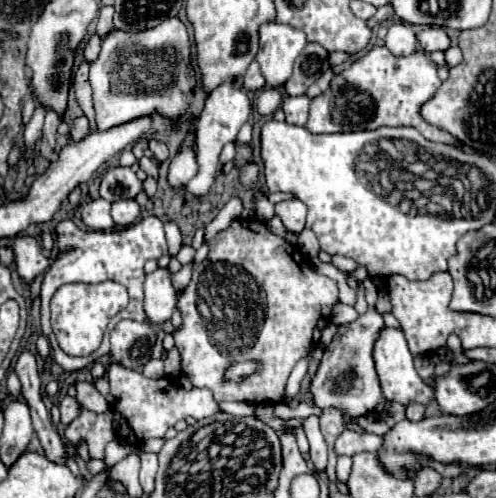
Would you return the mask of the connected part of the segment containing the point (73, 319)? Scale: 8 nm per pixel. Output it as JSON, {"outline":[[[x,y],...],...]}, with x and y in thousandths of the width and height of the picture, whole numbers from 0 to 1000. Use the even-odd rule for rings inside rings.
{"outline":[[[208,564],[196,572],[139,568],[119,576],[103,600],[103,653],[107,669],[115,673],[119,697],[135,713],[183,713],[204,693],[220,641],[248,624],[256,608],[256,580],[248,580],[248,572],[232,564]]]}

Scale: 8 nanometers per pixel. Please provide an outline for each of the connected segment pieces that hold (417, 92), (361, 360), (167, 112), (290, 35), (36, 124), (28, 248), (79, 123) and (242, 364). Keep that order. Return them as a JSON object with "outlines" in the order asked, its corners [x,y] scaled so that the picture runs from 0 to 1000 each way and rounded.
{"outlines":[[[[752,94],[740,110],[724,114],[696,143],[671,155],[667,175],[627,203],[619,259],[627,267],[692,267],[692,263],[748,263],[772,251],[784,255],[837,255],[857,279],[877,287],[925,291],[909,267],[853,243],[845,211],[861,207],[885,179],[889,159],[881,131],[853,102],[821,114],[796,114],[780,94]]],[[[740,584],[740,608],[744,608],[744,624],[736,633],[724,633],[712,649],[688,653],[679,661],[671,685],[663,689],[663,697],[655,697],[655,705],[651,705],[643,741],[627,761],[631,809],[643,821],[683,817],[683,821],[692,821],[692,829],[700,829],[708,837],[728,837],[728,833],[744,833],[744,829],[764,829],[780,809],[772,801],[772,785],[764,777],[764,761],[760,761],[752,717],[748,717],[752,689],[756,689],[764,665],[772,661],[772,637],[756,624],[752,584]]],[[[345,34],[288,66],[228,58],[208,78],[200,118],[183,127],[179,167],[188,175],[200,263],[304,231],[325,231],[361,251],[361,239],[377,227],[389,203],[397,171],[385,135],[385,82],[377,54],[357,34]]],[[[542,42],[522,58],[518,122],[546,175],[567,175],[587,155],[591,127],[615,90],[615,66],[587,50]]],[[[79,211],[79,215],[71,219],[63,243],[58,243],[54,255],[50,255],[50,287],[54,287],[54,295],[58,295],[54,315],[67,315],[67,295],[71,295],[75,279],[83,275],[83,259],[87,259],[87,235],[91,235],[91,227],[95,227],[95,215],[91,215],[91,211]]],[[[58,472],[26,476],[26,480],[14,480],[10,496],[18,496],[18,500],[30,508],[34,548],[38,548],[50,564],[71,560],[75,552],[83,552],[83,548],[103,532],[99,520],[87,512],[83,492],[75,488],[71,476],[58,476]]],[[[163,231],[163,235],[155,235],[155,239],[147,243],[143,275],[147,275],[147,283],[163,283],[163,279],[175,275],[175,271],[179,271],[179,243],[175,243],[171,231]]],[[[478,725],[474,733],[462,733],[454,745],[458,765],[494,765],[498,757],[514,753],[522,745],[522,725]]]]}

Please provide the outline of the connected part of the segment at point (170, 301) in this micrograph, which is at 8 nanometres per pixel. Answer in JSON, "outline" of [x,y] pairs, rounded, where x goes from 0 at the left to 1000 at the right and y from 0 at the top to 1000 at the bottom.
{"outline":[[[317,536],[292,560],[292,629],[308,653],[345,641],[349,616],[357,608],[357,584],[345,572],[341,540]]]}

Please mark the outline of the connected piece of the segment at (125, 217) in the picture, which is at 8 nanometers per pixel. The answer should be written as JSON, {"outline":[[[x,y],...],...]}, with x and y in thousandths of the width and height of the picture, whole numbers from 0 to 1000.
{"outline":[[[272,400],[232,404],[224,416],[224,436],[228,436],[232,452],[240,452],[240,456],[256,456],[256,452],[272,448],[280,440],[280,432],[284,432],[284,420]]]}

